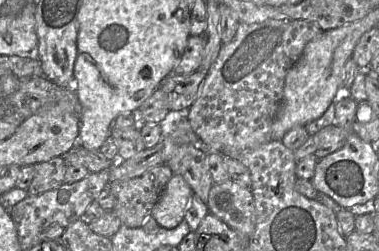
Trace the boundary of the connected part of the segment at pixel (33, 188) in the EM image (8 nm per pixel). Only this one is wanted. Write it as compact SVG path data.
M63 156L34 165L34 177L27 188L29 196L55 189L64 183L65 163Z

